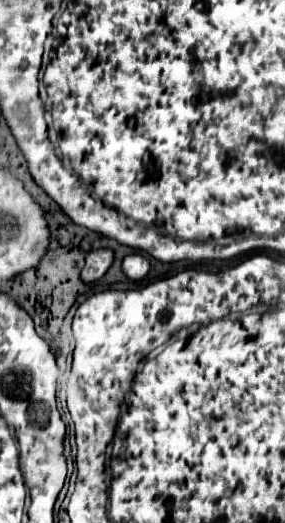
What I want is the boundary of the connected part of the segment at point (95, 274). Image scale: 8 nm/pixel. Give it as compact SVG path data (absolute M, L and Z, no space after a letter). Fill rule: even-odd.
M94 249L86 255L86 265L82 269L82 279L86 283L92 283L96 279L100 279L110 265L114 263L114 253L110 249Z

